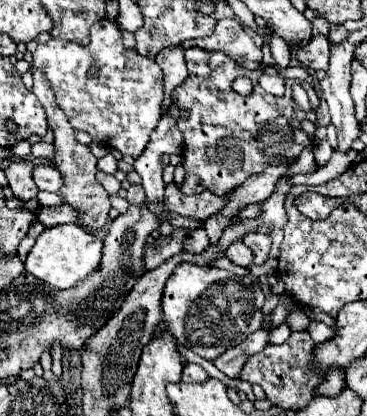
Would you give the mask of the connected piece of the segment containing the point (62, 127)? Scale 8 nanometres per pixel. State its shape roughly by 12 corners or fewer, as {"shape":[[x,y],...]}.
{"shape":[[45,73],[33,93],[55,133],[51,161],[65,181],[59,195],[79,225],[99,231],[111,209],[95,179],[97,157],[75,139]]}

